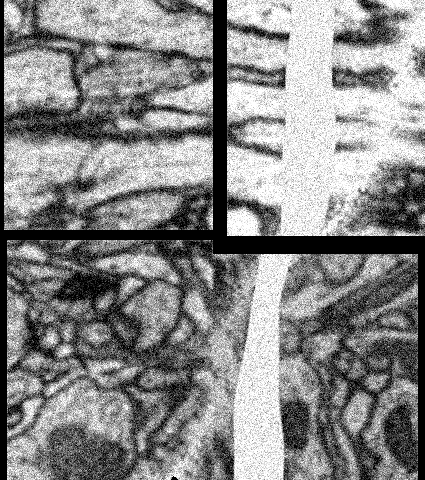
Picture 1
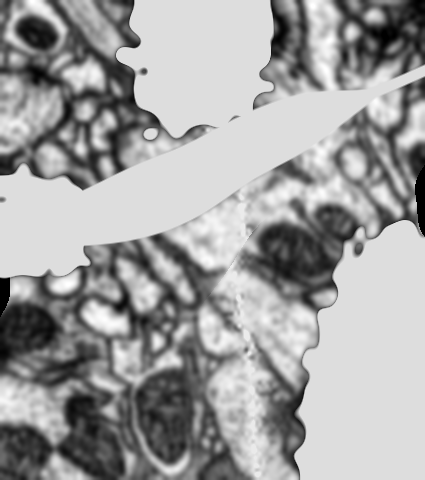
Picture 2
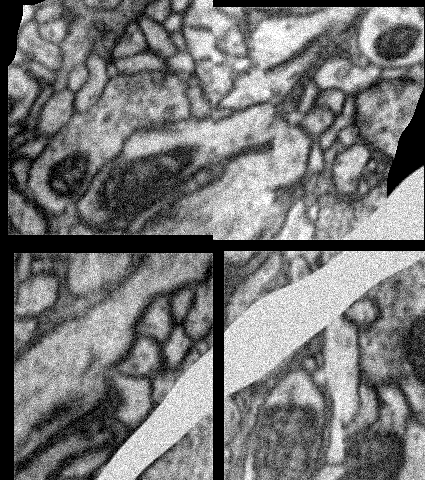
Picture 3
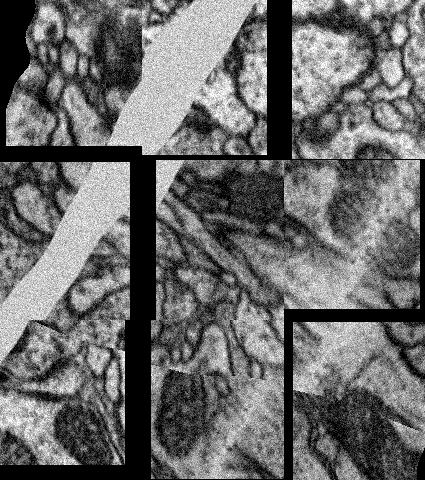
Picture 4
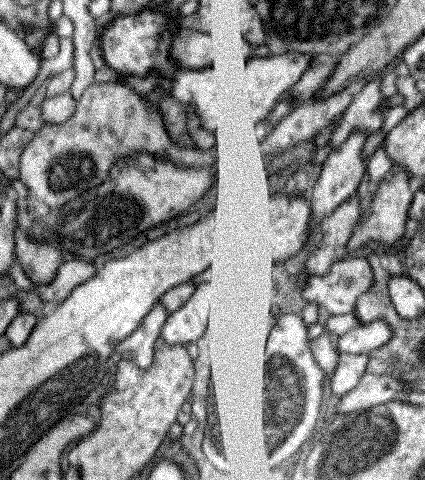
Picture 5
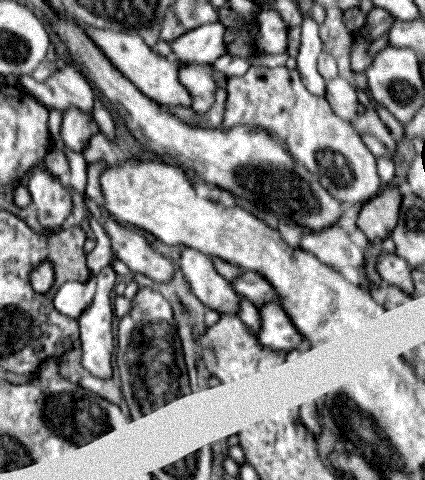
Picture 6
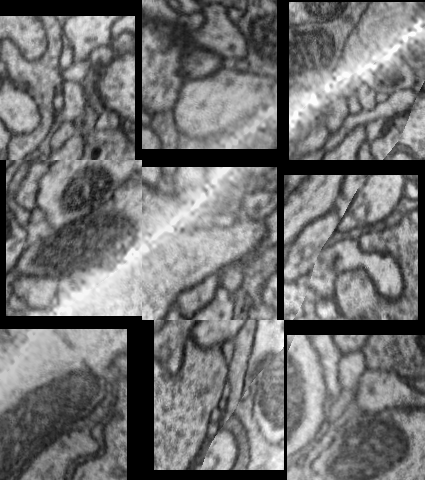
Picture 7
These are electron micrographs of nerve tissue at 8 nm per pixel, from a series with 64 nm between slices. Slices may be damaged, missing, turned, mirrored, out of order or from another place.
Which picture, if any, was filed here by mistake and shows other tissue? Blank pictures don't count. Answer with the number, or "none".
1

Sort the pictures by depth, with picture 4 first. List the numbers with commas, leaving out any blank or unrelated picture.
4, 7, 5, 2, 6, 3

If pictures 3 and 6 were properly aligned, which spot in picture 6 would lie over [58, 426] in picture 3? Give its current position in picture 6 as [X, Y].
[366, 444]

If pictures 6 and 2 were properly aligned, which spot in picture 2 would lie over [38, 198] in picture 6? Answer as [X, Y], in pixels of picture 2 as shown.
[41, 166]

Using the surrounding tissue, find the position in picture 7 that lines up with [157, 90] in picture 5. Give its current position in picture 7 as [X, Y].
[155, 100]

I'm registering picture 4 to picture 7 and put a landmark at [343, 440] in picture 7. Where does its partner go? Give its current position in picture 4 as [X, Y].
[103, 430]

